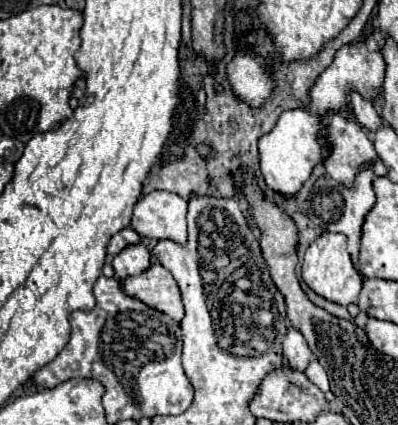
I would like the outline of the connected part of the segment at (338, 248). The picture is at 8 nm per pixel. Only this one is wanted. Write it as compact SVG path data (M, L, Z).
M323 231L307 249L305 259L303 259L303 267L301 267L301 277L303 281L309 285L309 289L313 289L317 295L325 297L327 301L339 303L343 307L347 307L349 303L357 303L359 291L361 291L361 283L363 277L361 273L353 267L351 257L347 253L347 239L341 233L329 233Z

